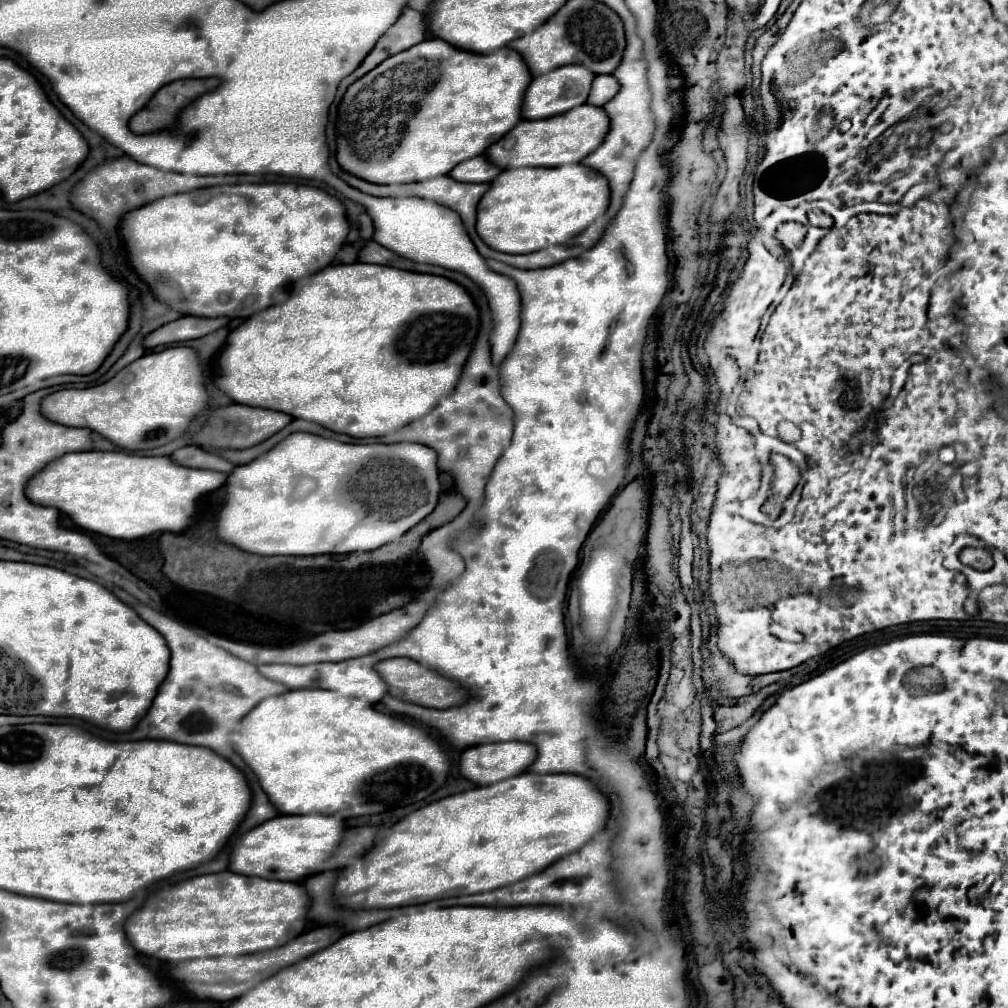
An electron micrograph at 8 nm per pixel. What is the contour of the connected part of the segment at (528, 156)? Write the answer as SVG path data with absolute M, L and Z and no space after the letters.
M589 103L573 107L567 113L539 119L539 121L519 121L517 127L509 131L509 135L501 137L493 147L485 151L485 157L501 169L513 167L561 167L569 163L581 163L601 139L605 139L605 131L609 131L609 117L601 107L589 107Z

